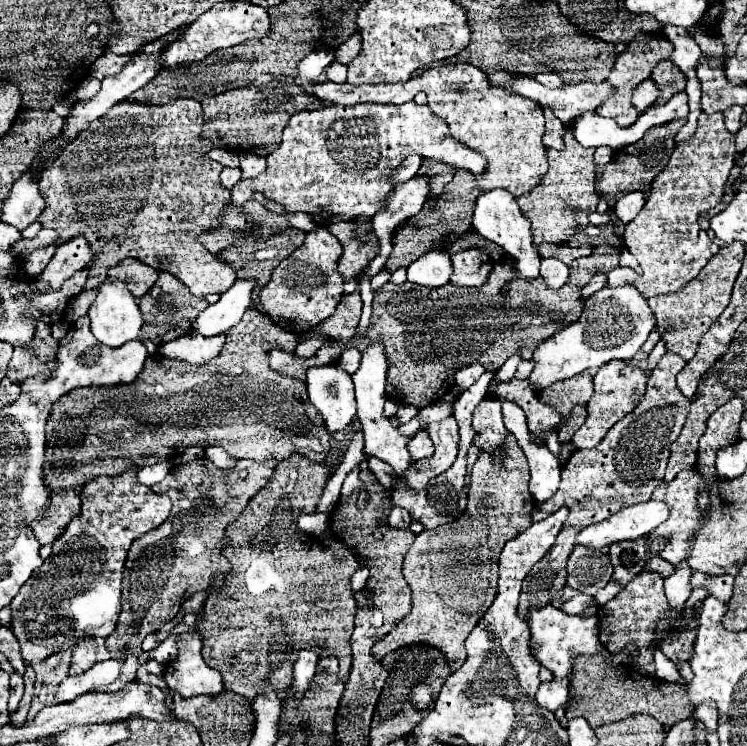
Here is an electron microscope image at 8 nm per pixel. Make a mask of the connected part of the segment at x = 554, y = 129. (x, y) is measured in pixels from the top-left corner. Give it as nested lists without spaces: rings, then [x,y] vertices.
[[[544,107],[544,117],[546,117],[546,127],[544,127],[544,137],[542,137],[544,145],[552,149],[562,149],[562,135],[564,135],[562,121],[548,107]]]

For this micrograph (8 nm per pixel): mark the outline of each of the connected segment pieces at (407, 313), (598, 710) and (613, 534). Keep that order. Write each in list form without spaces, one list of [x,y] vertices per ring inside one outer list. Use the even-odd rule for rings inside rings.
[[[610,245],[594,247],[592,255],[580,257],[580,259],[576,259],[576,265],[570,265],[570,279],[566,281],[566,285],[562,285],[556,291],[550,289],[542,281],[542,277],[538,277],[534,283],[524,281],[512,269],[510,263],[496,263],[488,281],[482,287],[476,287],[476,289],[458,289],[452,283],[446,283],[444,287],[438,287],[438,289],[412,285],[408,281],[402,283],[402,285],[386,283],[374,295],[374,305],[372,305],[374,311],[372,311],[372,317],[370,317],[368,333],[360,343],[355,344],[350,341],[348,347],[358,347],[360,353],[362,353],[370,341],[374,341],[376,337],[384,337],[386,353],[388,353],[388,361],[390,361],[388,385],[386,385],[388,399],[392,399],[396,403],[410,403],[410,405],[422,409],[424,405],[432,405],[436,401],[442,401],[444,395],[452,391],[454,373],[458,369],[474,363],[474,361],[482,363],[484,369],[494,371],[514,351],[520,351],[522,359],[530,359],[538,343],[542,343],[548,335],[566,329],[568,325],[572,325],[580,317],[580,311],[582,311],[580,291],[582,291],[582,287],[590,281],[594,271],[608,273],[610,269],[618,267],[618,255],[620,255],[618,247],[610,247]],[[504,283],[508,283],[508,295],[506,297],[500,295],[500,287],[504,287]]]
[[[606,651],[576,659],[572,681],[570,681],[570,699],[566,707],[568,719],[584,717],[590,723],[590,727],[596,729],[604,723],[622,721],[636,713],[648,713],[654,719],[658,719],[664,727],[672,727],[676,721],[692,717],[694,709],[692,705],[688,705],[688,697],[680,685],[642,675],[632,665],[612,667],[604,659],[604,653]]]
[[[650,499],[648,503],[624,507],[618,513],[612,513],[608,519],[584,527],[576,535],[576,543],[606,553],[612,543],[632,541],[636,537],[642,537],[656,525],[666,521],[666,517],[668,517],[668,505]]]

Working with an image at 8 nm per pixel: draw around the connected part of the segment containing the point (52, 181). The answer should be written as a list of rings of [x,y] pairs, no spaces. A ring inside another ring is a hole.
[[[174,99],[168,105],[146,105],[140,101],[124,101],[112,107],[100,121],[94,121],[76,141],[72,141],[60,157],[42,173],[40,193],[46,201],[38,222],[43,228],[54,229],[60,243],[66,243],[78,235],[84,235],[92,249],[92,265],[88,267],[88,281],[84,289],[92,289],[104,281],[108,269],[122,261],[126,255],[140,259],[156,271],[166,271],[178,277],[194,297],[206,297],[208,293],[224,293],[236,281],[232,267],[216,259],[204,245],[196,241],[196,235],[204,229],[220,225],[216,219],[222,207],[230,201],[230,191],[220,185],[222,165],[206,159],[194,161],[200,151],[210,151],[212,145],[200,139],[202,133],[202,105],[196,99]],[[196,147],[198,151],[186,155],[184,149]]]

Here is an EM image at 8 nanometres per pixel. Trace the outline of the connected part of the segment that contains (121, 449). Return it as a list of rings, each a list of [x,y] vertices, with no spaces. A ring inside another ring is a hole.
[[[250,307],[242,321],[226,333],[226,343],[220,355],[208,363],[190,365],[164,355],[152,355],[146,359],[142,373],[132,383],[72,389],[56,401],[46,423],[44,475],[48,477],[48,489],[70,489],[100,475],[118,475],[130,469],[132,463],[140,467],[172,459],[186,447],[194,445],[220,445],[230,457],[238,459],[276,457],[280,461],[292,453],[300,453],[316,463],[324,463],[330,453],[330,431],[324,427],[322,413],[308,401],[306,385],[302,381],[278,375],[268,365],[268,351],[272,347],[294,351],[296,345],[298,341],[290,331]]]

